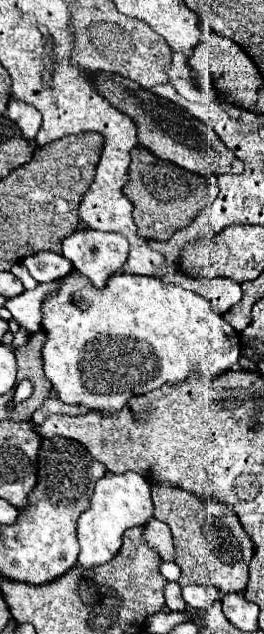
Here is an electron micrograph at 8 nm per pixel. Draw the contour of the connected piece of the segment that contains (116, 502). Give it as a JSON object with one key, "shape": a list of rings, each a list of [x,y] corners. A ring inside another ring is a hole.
{"shape":[[[107,472],[95,484],[95,496],[91,506],[81,514],[77,538],[81,546],[81,554],[75,562],[75,568],[95,568],[107,564],[121,548],[121,536],[131,526],[143,526],[153,518],[153,500],[151,500],[151,484],[135,474],[113,474]]]}

